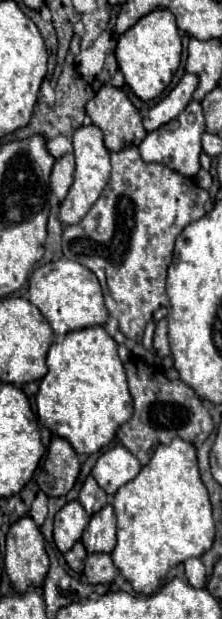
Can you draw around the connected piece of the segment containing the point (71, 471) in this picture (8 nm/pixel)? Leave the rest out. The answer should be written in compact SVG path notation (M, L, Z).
M55 436L49 444L43 468L37 474L37 484L47 496L65 496L81 470L77 452L65 438Z

